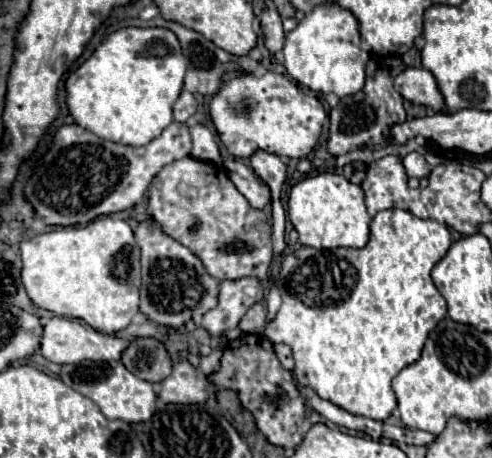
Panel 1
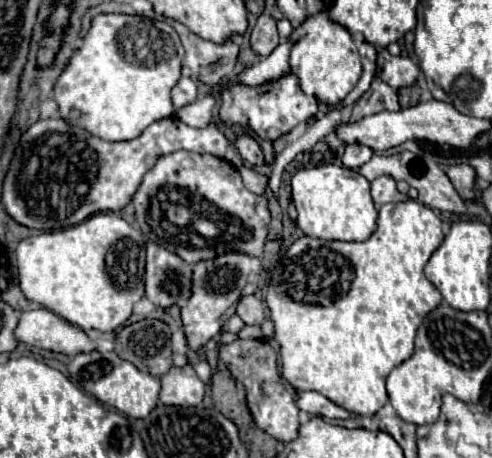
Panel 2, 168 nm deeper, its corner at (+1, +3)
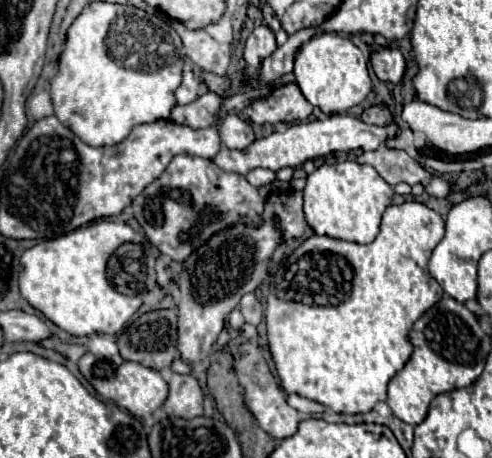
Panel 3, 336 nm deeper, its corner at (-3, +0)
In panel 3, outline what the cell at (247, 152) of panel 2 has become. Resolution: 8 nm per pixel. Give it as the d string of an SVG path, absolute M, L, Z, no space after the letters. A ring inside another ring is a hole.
M226 116L226 120L220 124L220 138L224 146L240 152L244 152L256 140L252 126L238 116Z

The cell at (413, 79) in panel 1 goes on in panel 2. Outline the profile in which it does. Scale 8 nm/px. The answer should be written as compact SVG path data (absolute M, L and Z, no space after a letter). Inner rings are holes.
M378 49L376 59L376 75L388 83L392 89L400 89L406 85L412 85L418 79L420 69L416 63L412 63L410 57L394 57L386 49Z

